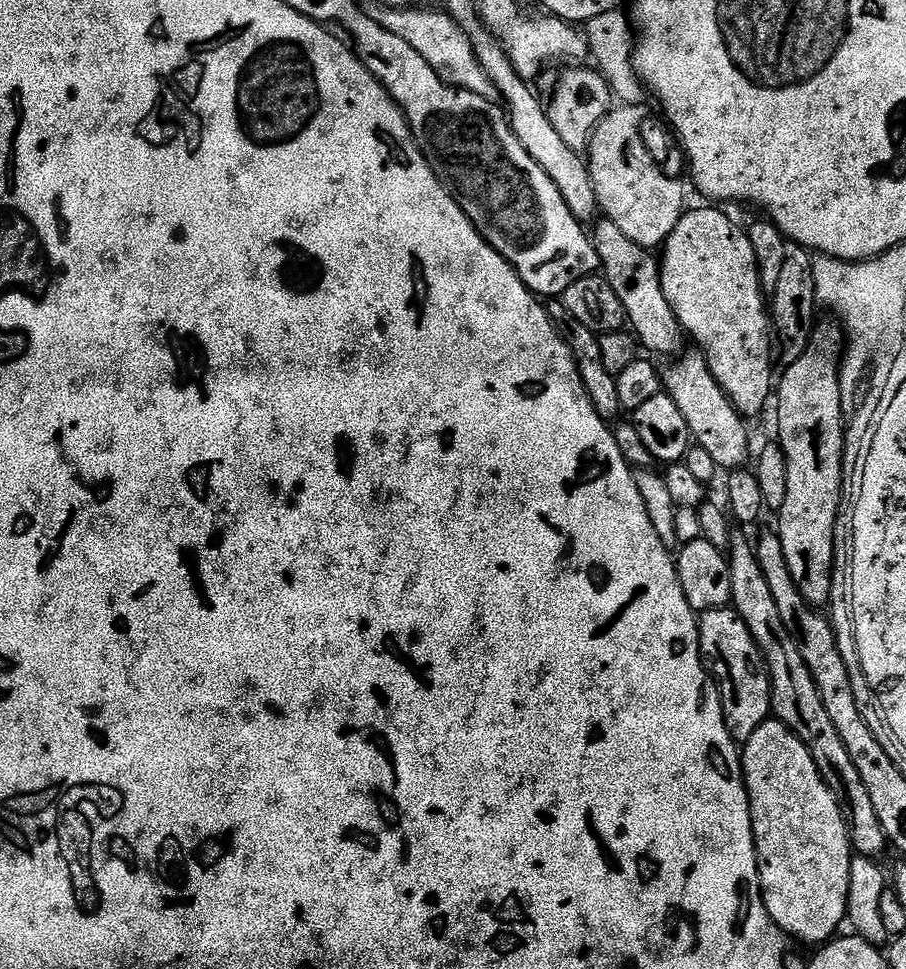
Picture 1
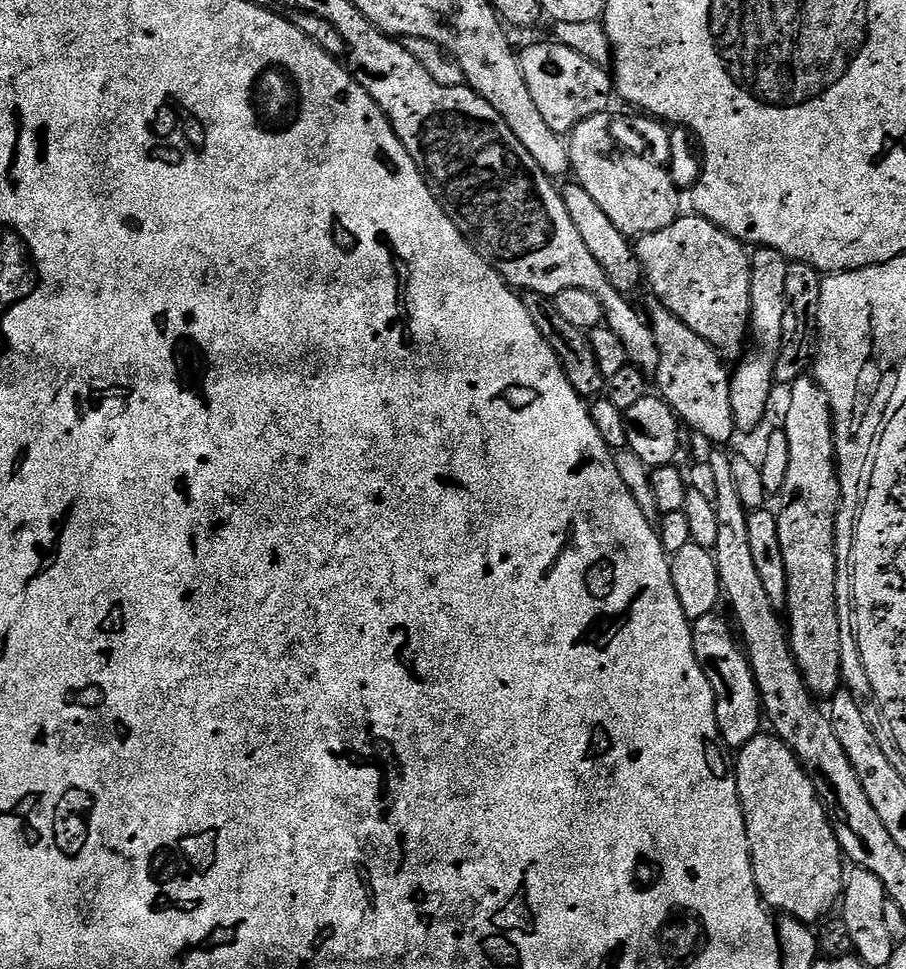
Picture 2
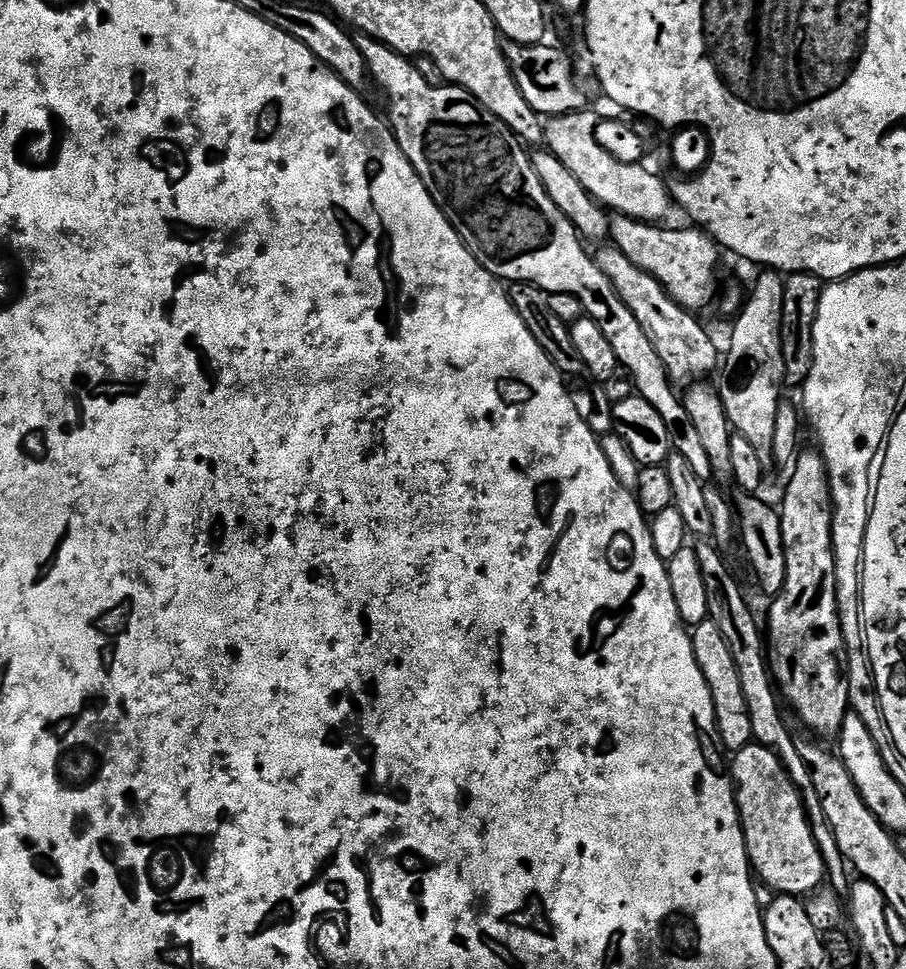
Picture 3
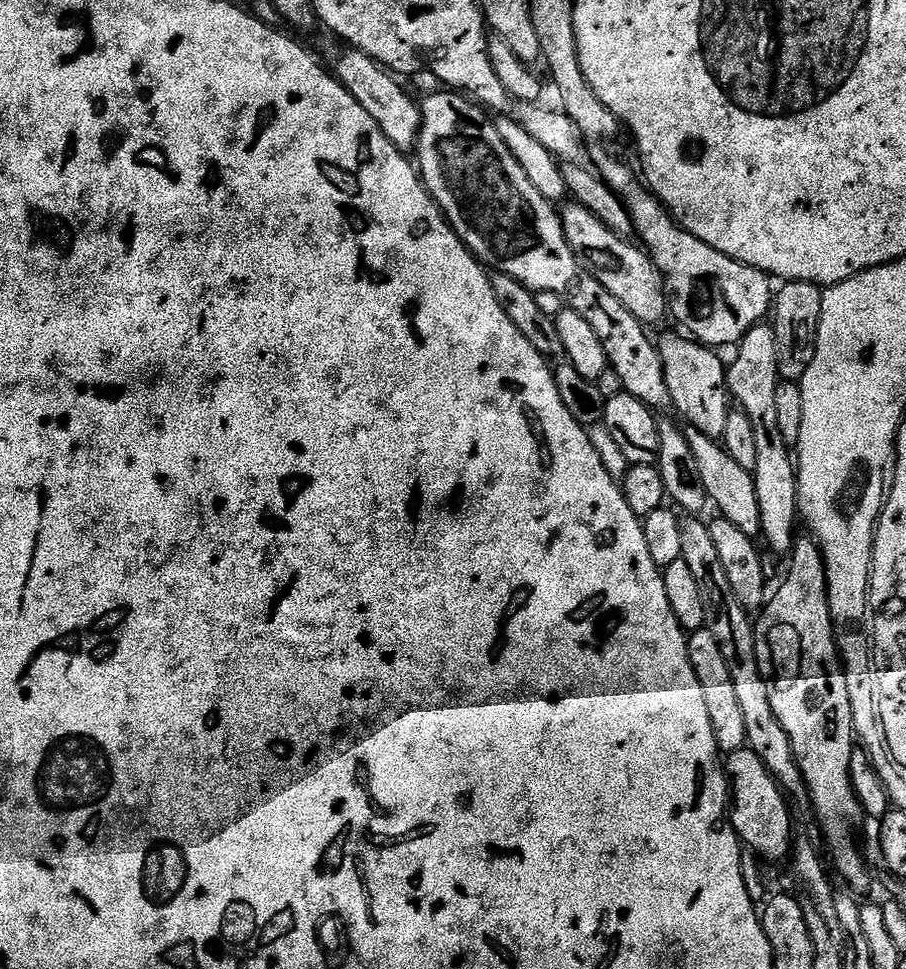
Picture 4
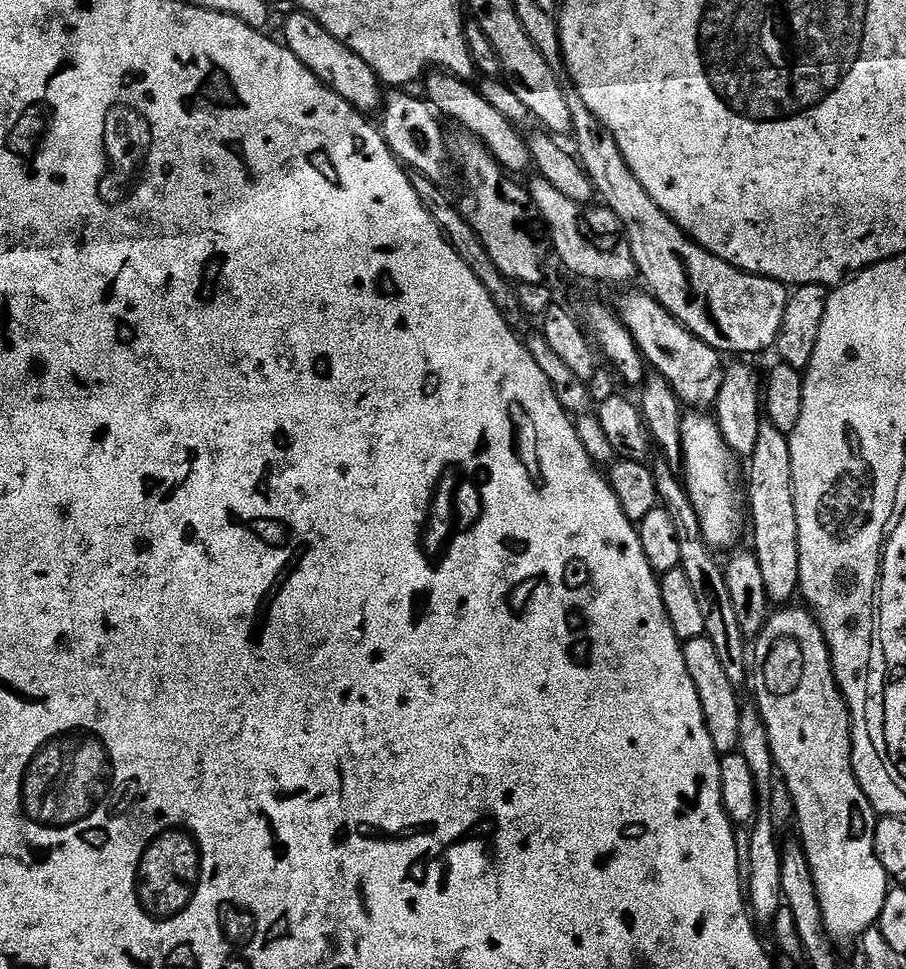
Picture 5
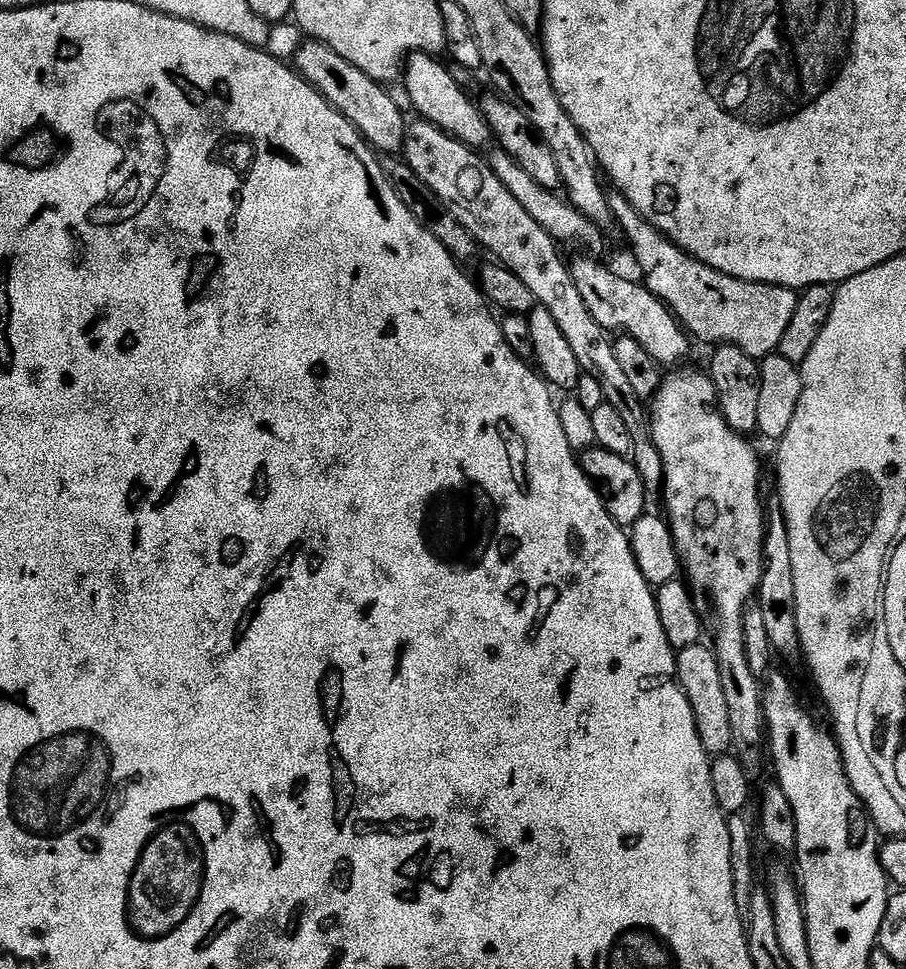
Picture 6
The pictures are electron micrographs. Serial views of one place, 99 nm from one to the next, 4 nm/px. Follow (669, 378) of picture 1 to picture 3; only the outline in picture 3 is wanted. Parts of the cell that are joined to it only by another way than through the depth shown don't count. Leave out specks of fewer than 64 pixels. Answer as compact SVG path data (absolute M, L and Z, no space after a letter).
M614 246L597 248L600 249L594 252L596 264L602 270L602 274L610 278L614 290L618 290L622 302L626 302L630 314L638 318L638 326L646 330L646 338L650 338L654 350L658 350L658 358L662 358L673 385L691 386L708 378L715 368L717 371L716 344L708 337L707 330L696 321L699 319L687 308L674 303L668 297L668 291L653 276L646 274L646 270L638 270L638 266L634 266L634 262L630 262L630 258L622 254L622 250Z

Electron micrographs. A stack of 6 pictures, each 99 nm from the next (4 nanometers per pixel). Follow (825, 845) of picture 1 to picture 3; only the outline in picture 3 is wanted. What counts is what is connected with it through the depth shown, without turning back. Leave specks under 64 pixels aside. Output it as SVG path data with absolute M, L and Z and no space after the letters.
M755 742L738 750L730 760L730 775L736 789L736 808L740 811L740 825L744 831L748 863L755 875L764 884L773 888L773 893L799 898L807 897L825 883L826 873L822 854L810 834L808 815L804 812L800 792L790 782L790 776L782 766L782 762L769 748Z

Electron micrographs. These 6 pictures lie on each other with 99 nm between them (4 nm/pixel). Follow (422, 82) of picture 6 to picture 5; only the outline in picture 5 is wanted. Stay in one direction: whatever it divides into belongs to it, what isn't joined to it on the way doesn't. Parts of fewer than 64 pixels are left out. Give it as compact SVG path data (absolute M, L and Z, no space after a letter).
M436 70L427 77L427 101L441 117L449 116L452 120L457 120L459 127L465 132L470 132L481 140L485 146L491 150L496 158L496 163L500 164L505 172L516 174L524 172L527 168L533 167L532 155L528 149L528 140L520 137L521 129L517 125L510 123L469 81L459 80L456 76L449 76L443 70Z

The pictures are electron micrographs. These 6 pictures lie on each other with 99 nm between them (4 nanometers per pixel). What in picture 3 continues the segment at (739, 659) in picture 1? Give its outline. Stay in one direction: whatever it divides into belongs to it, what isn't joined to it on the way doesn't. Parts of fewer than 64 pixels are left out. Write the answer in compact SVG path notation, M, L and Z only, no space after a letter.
M711 618L695 625L690 635L698 670L702 670L702 678L706 678L706 686L710 686L716 715L716 735L719 743L725 749L728 747L729 753L734 754L747 744L753 743L753 738L750 730L750 710L746 710L746 698L742 694L742 682L738 679L738 669L734 667L730 646L726 646L726 638L722 638L722 630L718 630L718 626Z

